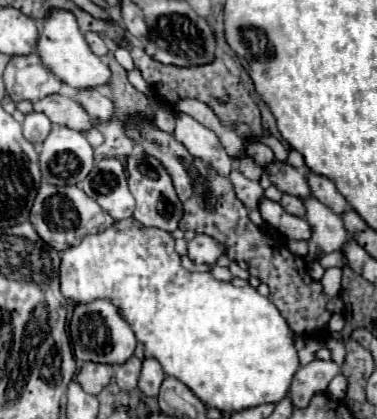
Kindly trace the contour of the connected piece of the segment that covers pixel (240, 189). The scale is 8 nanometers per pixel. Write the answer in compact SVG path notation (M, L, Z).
M233 171L229 175L229 179L231 179L235 193L241 199L241 203L249 209L257 209L259 201L263 199L263 187L259 185L259 181L251 181L251 179L243 177L239 171Z

